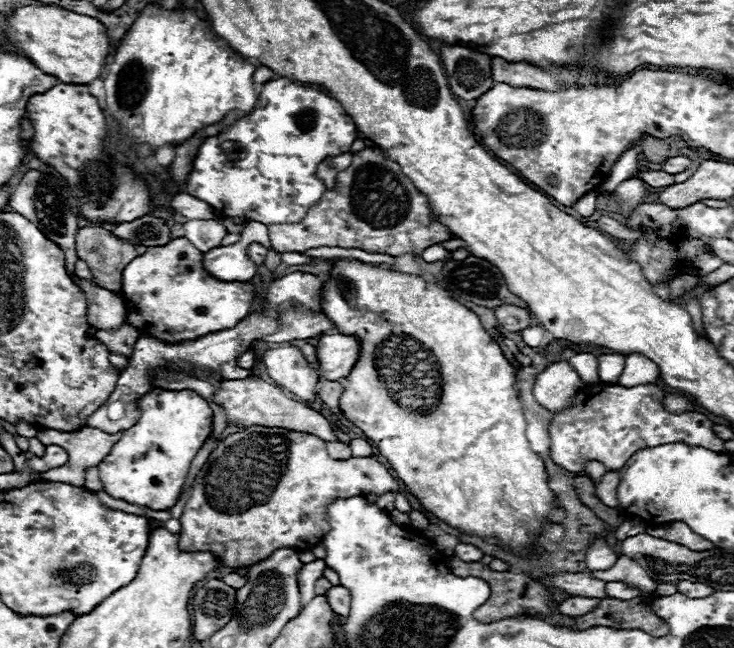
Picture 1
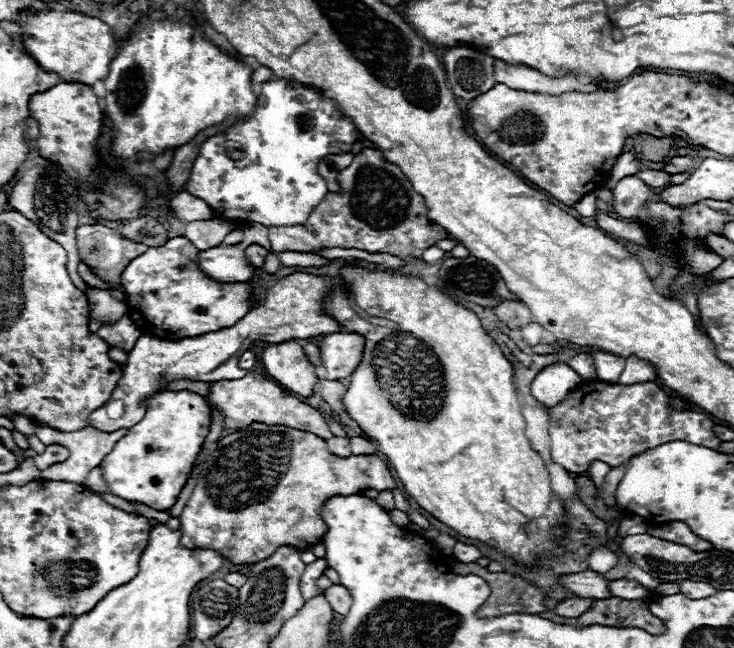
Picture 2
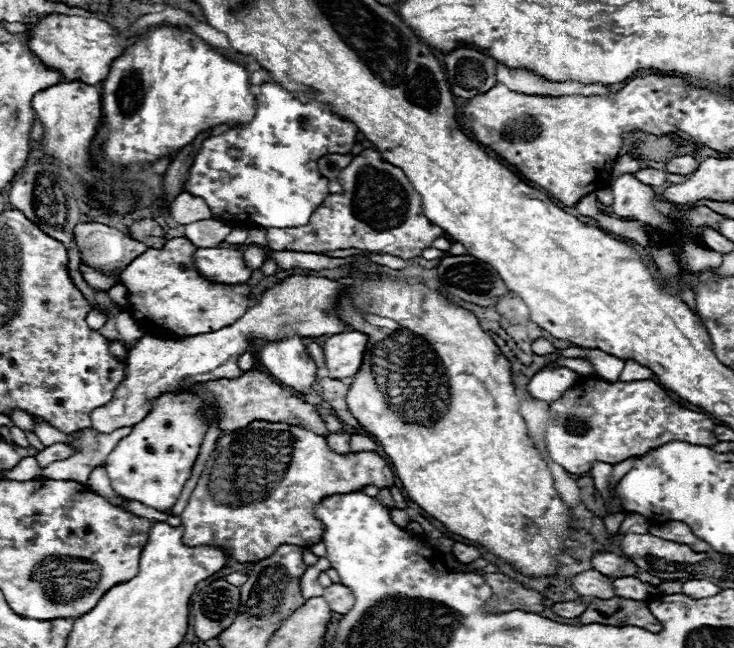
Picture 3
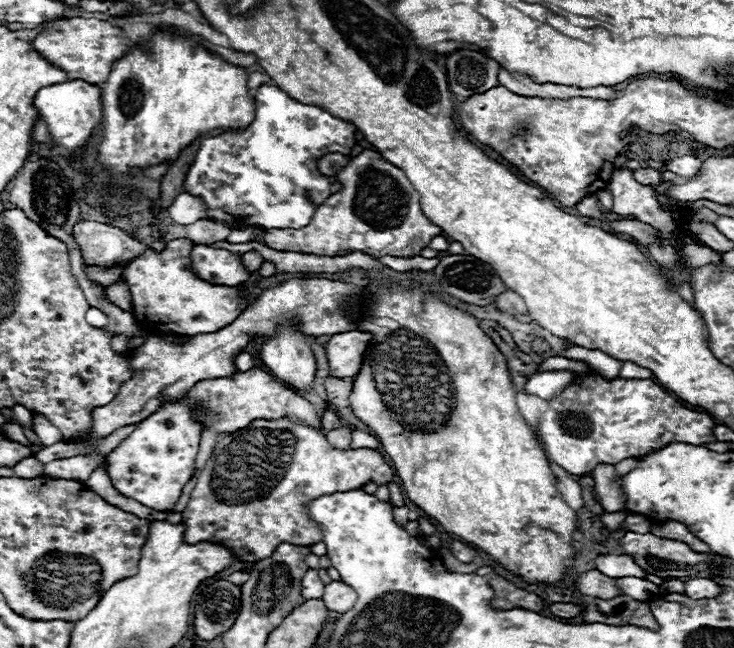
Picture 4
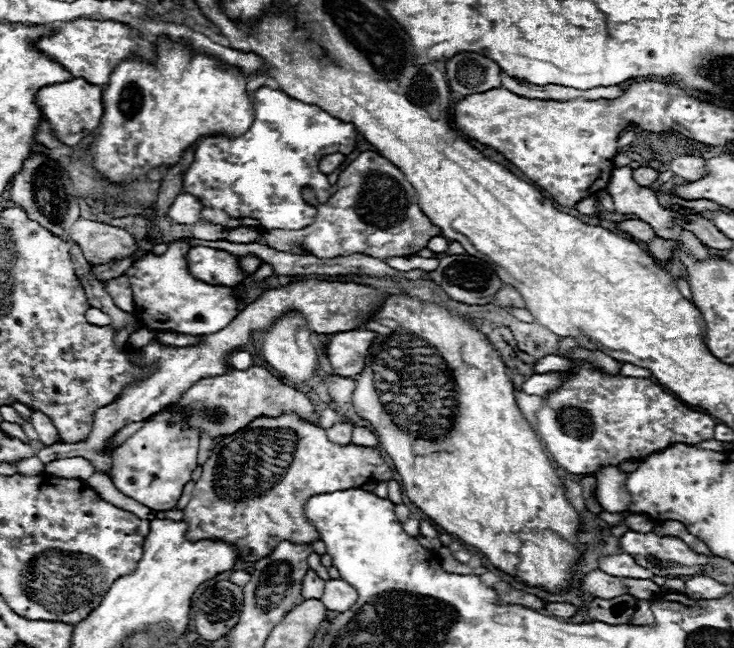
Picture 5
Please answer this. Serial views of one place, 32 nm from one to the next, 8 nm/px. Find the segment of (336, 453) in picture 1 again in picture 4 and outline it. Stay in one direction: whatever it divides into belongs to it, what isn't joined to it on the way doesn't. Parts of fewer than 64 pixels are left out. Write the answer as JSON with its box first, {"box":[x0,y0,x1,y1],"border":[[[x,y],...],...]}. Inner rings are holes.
{"box":[326,424,352,448],"border":[[[344,424],[344,426],[338,426],[334,430],[328,430],[326,432],[326,438],[336,448],[348,448],[350,446],[350,432],[352,432],[352,428],[348,424]]]}

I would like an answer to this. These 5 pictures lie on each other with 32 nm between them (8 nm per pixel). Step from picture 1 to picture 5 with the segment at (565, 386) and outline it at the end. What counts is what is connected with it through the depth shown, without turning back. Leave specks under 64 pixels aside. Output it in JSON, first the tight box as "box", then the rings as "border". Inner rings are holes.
{"box":[522,372,562,396],"border":[[[546,372],[546,374],[532,374],[524,384],[522,384],[522,392],[524,394],[536,394],[536,396],[544,396],[546,392],[550,392],[552,388],[556,388],[562,382],[562,378],[554,372]]]}

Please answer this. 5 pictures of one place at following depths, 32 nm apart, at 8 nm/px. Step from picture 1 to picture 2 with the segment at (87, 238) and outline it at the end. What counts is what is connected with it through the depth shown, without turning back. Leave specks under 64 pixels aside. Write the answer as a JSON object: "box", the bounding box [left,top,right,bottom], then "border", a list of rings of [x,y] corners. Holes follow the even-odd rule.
{"box":[76,224,148,288],"border":[[[82,224],[76,228],[78,252],[84,264],[94,268],[98,276],[110,282],[110,288],[120,284],[122,270],[148,246],[132,242],[112,228],[102,224]]]}

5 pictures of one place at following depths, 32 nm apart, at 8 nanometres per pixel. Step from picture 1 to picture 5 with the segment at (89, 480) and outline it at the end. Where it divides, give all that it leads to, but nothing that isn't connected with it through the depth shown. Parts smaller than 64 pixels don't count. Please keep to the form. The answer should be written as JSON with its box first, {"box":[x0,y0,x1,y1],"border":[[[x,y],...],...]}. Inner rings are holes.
{"box":[92,474,164,520],"border":[[[94,474],[92,476],[92,490],[96,490],[100,494],[102,500],[122,508],[122,510],[128,510],[132,514],[136,514],[138,518],[142,520],[154,520],[154,518],[164,518],[164,514],[160,510],[152,510],[152,508],[146,508],[144,504],[136,502],[134,498],[122,494],[114,482],[108,478],[108,476],[102,476],[102,474]]]}

